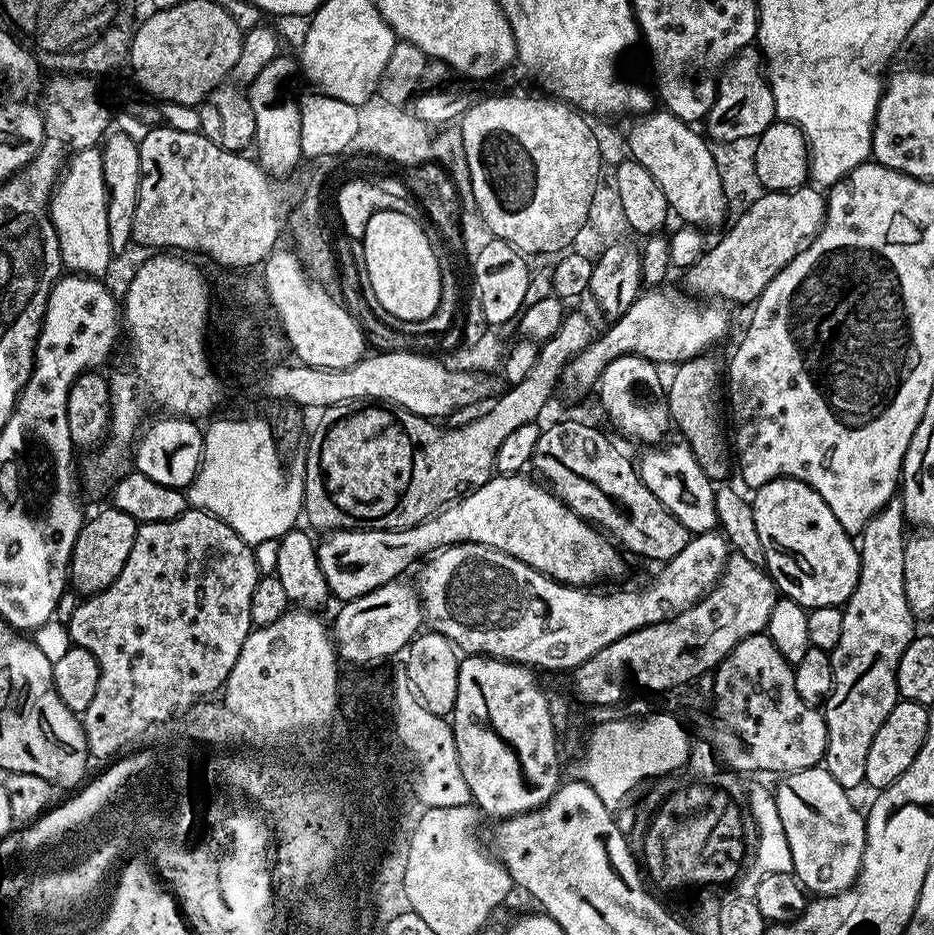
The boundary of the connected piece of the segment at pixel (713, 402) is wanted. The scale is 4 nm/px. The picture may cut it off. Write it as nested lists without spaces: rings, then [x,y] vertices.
[[[710,354],[695,356],[694,359],[681,361],[673,369],[666,395],[668,412],[673,425],[678,426],[683,441],[691,448],[702,472],[713,483],[721,483],[732,466],[730,440],[726,427],[724,411],[724,390],[722,387],[722,364]]]

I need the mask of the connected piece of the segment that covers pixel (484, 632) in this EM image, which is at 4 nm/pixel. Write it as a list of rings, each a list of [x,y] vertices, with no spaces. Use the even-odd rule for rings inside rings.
[[[719,531],[701,532],[693,535],[686,550],[674,554],[661,567],[656,581],[641,592],[599,596],[596,590],[562,584],[535,572],[502,550],[454,544],[423,565],[418,595],[427,627],[444,635],[461,653],[560,672],[563,668],[575,670],[598,650],[634,630],[671,620],[694,606],[720,581],[729,555],[730,545]]]

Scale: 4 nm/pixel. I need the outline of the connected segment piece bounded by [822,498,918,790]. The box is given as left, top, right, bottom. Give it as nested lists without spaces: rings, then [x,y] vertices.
[[[893,498],[885,508],[864,527],[858,540],[860,550],[860,573],[858,586],[854,586],[854,594],[850,594],[848,603],[842,608],[842,638],[838,638],[838,646],[830,653],[834,682],[832,692],[822,705],[828,745],[824,751],[823,767],[838,782],[838,786],[855,790],[861,787],[866,778],[866,754],[870,754],[870,742],[874,742],[874,734],[878,734],[878,726],[886,722],[886,714],[894,710],[898,693],[896,691],[896,671],[898,662],[910,646],[913,636],[917,635],[918,624],[910,610],[910,602],[906,602],[906,578],[902,578],[902,558],[904,557],[904,541],[906,539],[906,521],[904,505]]]

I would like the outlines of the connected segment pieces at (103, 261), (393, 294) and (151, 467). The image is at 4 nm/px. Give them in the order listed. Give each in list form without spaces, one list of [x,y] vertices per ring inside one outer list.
[[[97,147],[73,153],[57,181],[49,201],[52,224],[59,236],[61,263],[73,273],[93,278],[102,276],[113,257],[106,225],[108,191],[102,174],[102,158]]]
[[[386,210],[374,214],[370,222],[366,222],[363,242],[368,283],[372,287],[371,293],[376,304],[393,320],[425,320],[440,305],[440,256],[432,249],[432,244],[424,233],[425,225],[420,225],[418,221],[416,216]]]
[[[164,414],[159,418],[161,420],[154,421],[152,425],[149,423],[139,433],[134,445],[135,471],[146,474],[146,478],[158,482],[158,486],[187,489],[204,461],[204,428],[196,425],[199,423],[195,419],[183,416]]]

